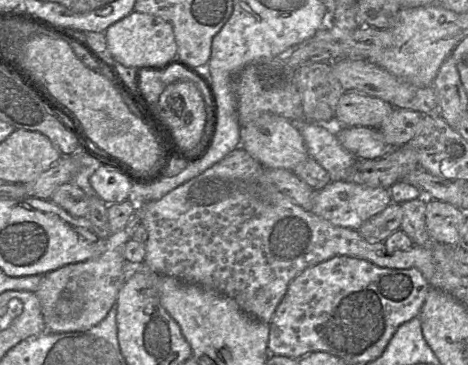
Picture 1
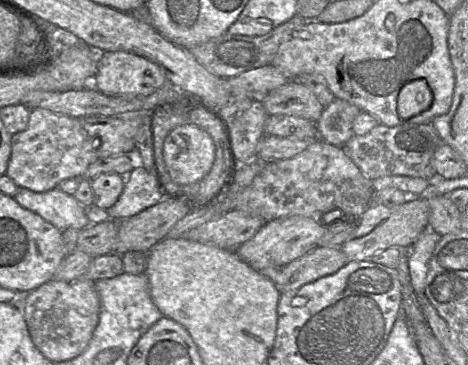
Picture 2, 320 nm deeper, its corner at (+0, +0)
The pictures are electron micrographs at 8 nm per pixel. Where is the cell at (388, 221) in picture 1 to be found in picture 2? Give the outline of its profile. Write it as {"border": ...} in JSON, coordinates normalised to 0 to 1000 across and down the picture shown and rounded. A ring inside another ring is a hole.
{"border":[[[677,677],[607,729],[588,784],[598,808],[628,800],[647,781],[714,751],[746,715],[724,677]]]}

